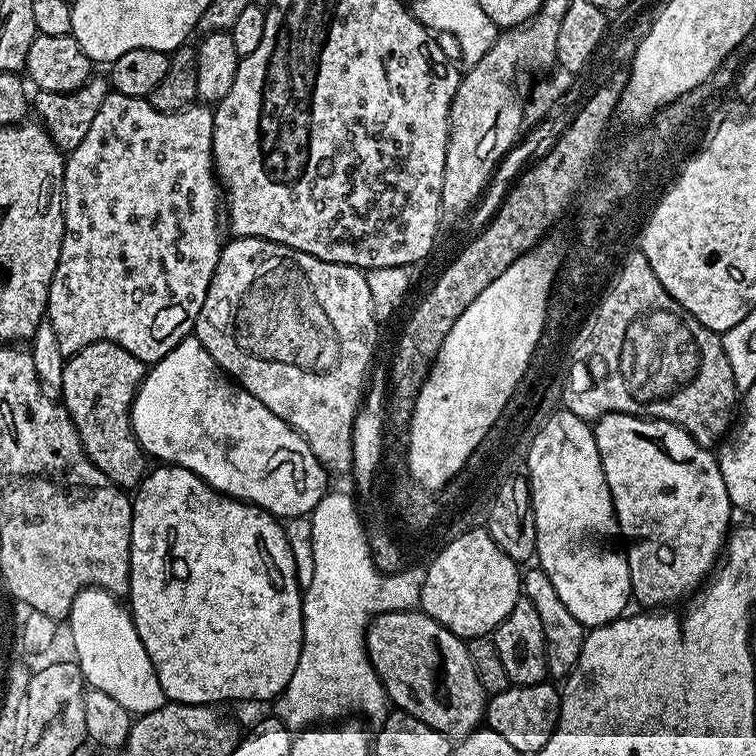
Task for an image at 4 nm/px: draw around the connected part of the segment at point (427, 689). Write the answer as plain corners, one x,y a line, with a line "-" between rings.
422,610
406,612
384,612
381,616
373,616
368,625
366,637
368,657
388,691
388,699
401,712
408,712
414,718
426,722
434,730
446,734
450,738
469,736
481,727
486,716
486,693
478,674
474,670
474,662
468,653
467,643
455,636
449,628
443,628
434,618
430,618

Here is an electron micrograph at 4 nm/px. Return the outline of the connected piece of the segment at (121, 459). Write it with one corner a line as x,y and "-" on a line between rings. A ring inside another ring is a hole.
99,340
67,357
62,374
59,395
78,430
84,453
110,482
125,490
139,488
146,475
146,453
132,429
132,403
145,371
144,361
134,358
130,350
109,340

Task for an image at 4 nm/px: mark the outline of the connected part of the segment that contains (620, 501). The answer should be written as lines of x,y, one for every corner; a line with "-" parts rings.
606,412
595,421
594,431
602,470
616,511
618,532
628,543
626,555
632,583
631,599
645,604
645,609
660,610
672,606
683,596
691,597
717,567
733,527
734,509
726,482
722,480
719,459
713,453
711,456
705,445
694,442
685,428
668,420

